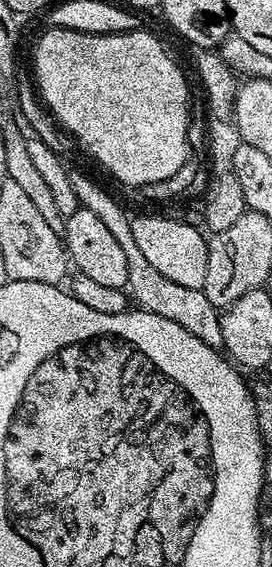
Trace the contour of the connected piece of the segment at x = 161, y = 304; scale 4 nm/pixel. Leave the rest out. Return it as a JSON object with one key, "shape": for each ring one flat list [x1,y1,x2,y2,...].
{"shape":[[80,171,71,172,70,185,74,185,74,193,78,197,80,206,90,209,90,213,95,213,106,224,106,229,110,229,110,234,117,239,122,253,126,253,126,277,128,278,126,291,131,302,141,311,158,313,158,317,166,317,166,321,174,321,182,325,182,329,198,337,198,341,217,349,223,348,218,308,210,305,203,291,186,289,186,285,177,285,175,281,170,281,170,277,162,277,162,273,158,273,158,269,154,269,154,265,150,265,150,261,142,257,142,249,138,249,134,241,132,219,124,212,123,205,106,188,99,187,90,176,83,175]]}

